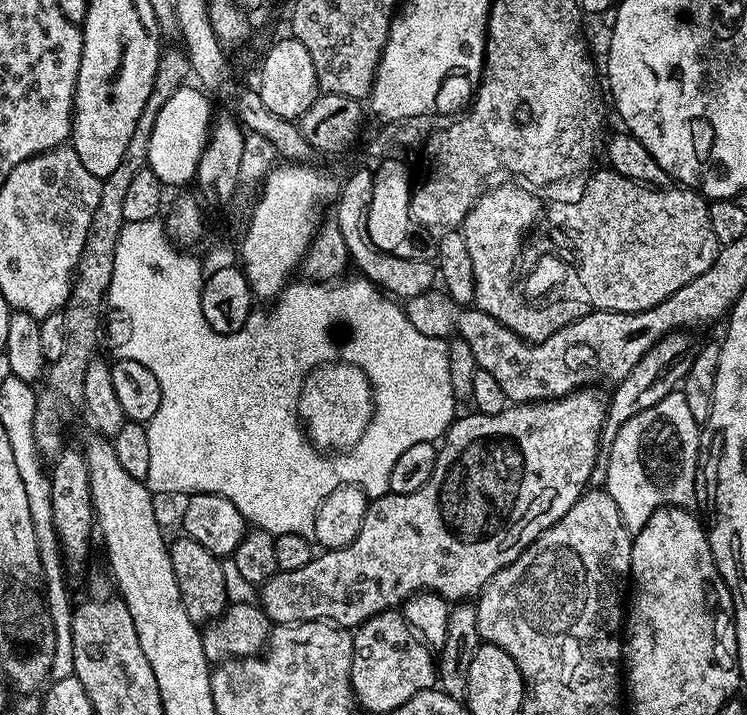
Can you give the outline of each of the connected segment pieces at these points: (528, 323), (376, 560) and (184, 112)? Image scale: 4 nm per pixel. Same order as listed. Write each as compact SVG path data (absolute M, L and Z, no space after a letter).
M500 184L485 191L476 204L466 214L462 231L466 238L466 247L470 249L470 263L474 266L474 290L476 298L475 307L481 308L490 318L498 318L502 326L514 330L523 340L530 336L544 336L550 338L554 334L552 328L556 329L556 324L564 320L564 312L576 312L576 300L564 300L564 308L548 308L548 312L532 312L532 308L525 308L527 299L516 289L516 284L512 281L512 275L516 272L516 246L523 242L524 235L536 224L536 219L540 216L540 200L532 192L514 184Z
M589 386L557 400L513 403L493 416L471 414L453 420L442 437L434 474L430 474L426 486L414 494L375 497L358 534L346 546L321 551L299 570L278 571L259 585L260 607L273 625L327 620L355 630L379 612L399 609L417 592L437 592L449 602L479 597L490 578L510 566L546 529L554 526L589 487L606 407L605 397L596 392L599 391Z
M185 86L179 88L158 110L158 118L154 118L154 130L150 130L150 146L148 147L147 167L158 174L161 184L184 184L193 179L196 167L208 145L208 133L212 127L214 111L207 95L199 87Z

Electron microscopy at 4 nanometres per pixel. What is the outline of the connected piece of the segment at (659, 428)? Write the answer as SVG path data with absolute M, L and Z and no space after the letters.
M677 390L662 398L659 403L650 406L650 410L642 410L642 414L634 414L622 426L620 436L614 438L614 446L608 455L608 483L606 491L614 498L614 506L618 506L618 514L622 514L622 522L629 533L635 534L650 522L650 516L660 508L691 509L698 496L698 465L700 462L700 445L702 428L696 423L694 414L690 414L690 406L686 403L683 391Z

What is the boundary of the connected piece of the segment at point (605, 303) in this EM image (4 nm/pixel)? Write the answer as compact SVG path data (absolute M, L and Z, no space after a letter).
M607 166L601 168L601 172L593 171L587 177L589 180L588 185L584 188L584 193L573 204L560 204L557 206L556 213L552 216L552 240L556 243L557 248L555 248L555 251L562 257L564 263L570 266L574 276L580 279L580 284L584 287L585 294L588 295L584 295L587 303L593 309L601 312L641 312L647 308L658 306L658 302L670 298L670 294L674 294L674 290L682 290L682 286L686 286L686 282L698 278L698 274L702 274L702 270L710 270L710 266L716 260L716 253L720 251L722 246L714 238L714 229L710 226L709 201L701 196L699 191L687 186L639 184L637 180L626 178Z

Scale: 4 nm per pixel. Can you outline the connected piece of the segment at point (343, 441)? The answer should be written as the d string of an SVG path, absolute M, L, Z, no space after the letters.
M333 362L317 365L300 388L297 412L301 423L310 441L324 452L344 452L349 446L358 443L365 434L373 410L372 387L369 386L369 380L364 371L353 364Z

